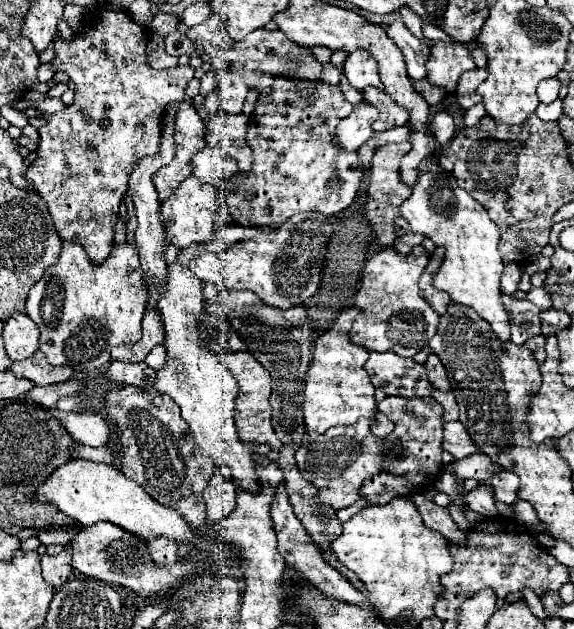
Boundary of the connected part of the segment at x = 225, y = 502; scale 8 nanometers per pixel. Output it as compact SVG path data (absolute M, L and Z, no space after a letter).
M219 466L205 492L203 492L205 504L207 504L207 520L211 522L219 522L225 520L225 516L229 516L229 512L233 512L235 508L235 484L231 478L229 468Z

